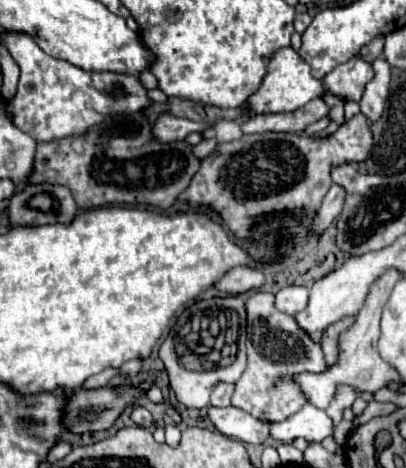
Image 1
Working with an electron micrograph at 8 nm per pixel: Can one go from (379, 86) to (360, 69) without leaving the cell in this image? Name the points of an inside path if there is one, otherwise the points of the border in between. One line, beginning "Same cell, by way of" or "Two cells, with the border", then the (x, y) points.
Two cells, with the border (359, 103), (361, 101), (361, 98), (363, 97), (366, 83), (369, 83), (374, 78), (374, 68), (372, 62)

